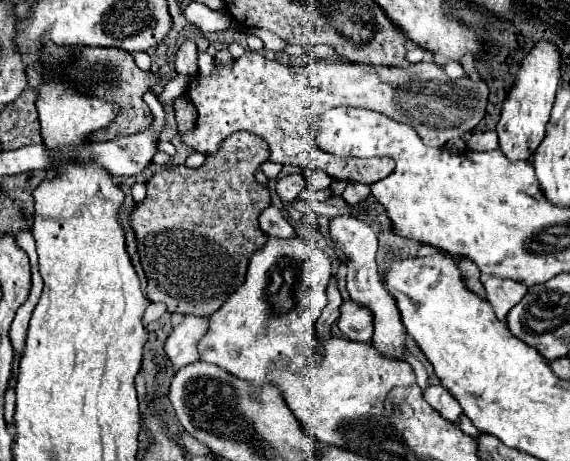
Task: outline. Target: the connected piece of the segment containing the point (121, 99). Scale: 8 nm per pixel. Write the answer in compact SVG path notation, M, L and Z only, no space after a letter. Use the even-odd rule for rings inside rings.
M80 47L70 63L66 63L60 71L60 79L66 81L74 91L92 95L110 103L120 105L118 117L108 125L92 133L92 141L112 141L116 137L142 133L142 129L148 129L152 125L152 113L148 105L142 101L142 95L146 89L160 83L160 77L142 71L134 57L122 49L98 49L98 47Z

